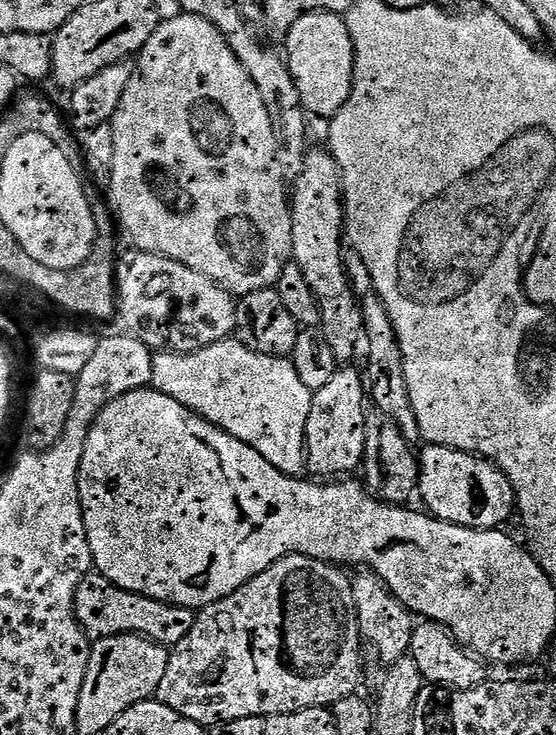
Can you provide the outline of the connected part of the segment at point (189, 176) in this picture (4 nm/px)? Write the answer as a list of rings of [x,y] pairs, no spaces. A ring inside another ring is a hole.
[[[187,14],[161,20],[134,63],[136,73],[134,78],[130,78],[130,86],[126,86],[126,94],[122,94],[122,102],[118,102],[118,110],[111,122],[114,130],[114,170],[112,180],[106,185],[106,200],[118,221],[119,231],[128,235],[136,252],[149,252],[182,262],[182,266],[190,266],[190,270],[210,278],[218,287],[232,293],[233,297],[239,298],[254,290],[275,286],[282,270],[292,260],[292,205],[289,185],[284,185],[286,169],[280,159],[280,143],[276,140],[266,102],[262,102],[262,94],[258,94],[258,86],[254,86],[254,78],[246,66],[238,62],[218,26],[201,16]]]

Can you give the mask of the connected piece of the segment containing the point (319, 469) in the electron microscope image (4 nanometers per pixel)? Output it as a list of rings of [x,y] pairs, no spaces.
[[[341,367],[327,382],[326,386],[314,392],[310,406],[310,418],[306,418],[306,438],[304,451],[306,453],[306,468],[316,478],[344,478],[361,467],[364,457],[368,455],[368,408],[370,412],[370,396],[366,391],[366,380],[363,375],[355,372],[355,367]]]

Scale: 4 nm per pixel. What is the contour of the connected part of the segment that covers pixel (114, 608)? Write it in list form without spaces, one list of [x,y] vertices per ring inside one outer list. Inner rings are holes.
[[[99,574],[84,577],[76,595],[76,617],[89,641],[101,640],[103,636],[144,636],[155,644],[171,650],[176,647],[194,626],[197,613],[191,608],[167,604],[142,594],[134,594]]]

